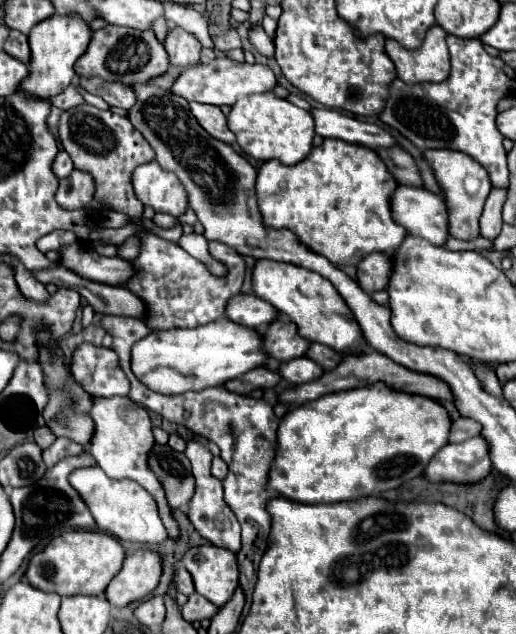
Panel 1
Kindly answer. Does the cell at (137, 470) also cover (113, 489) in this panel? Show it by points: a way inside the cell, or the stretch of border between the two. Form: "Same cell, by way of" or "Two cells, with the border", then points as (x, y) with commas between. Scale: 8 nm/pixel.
Two cells, with the border (98, 465), (112, 479), (134, 480), (143, 486), (147, 492), (150, 492), (157, 503), (159, 518), (162, 521)

